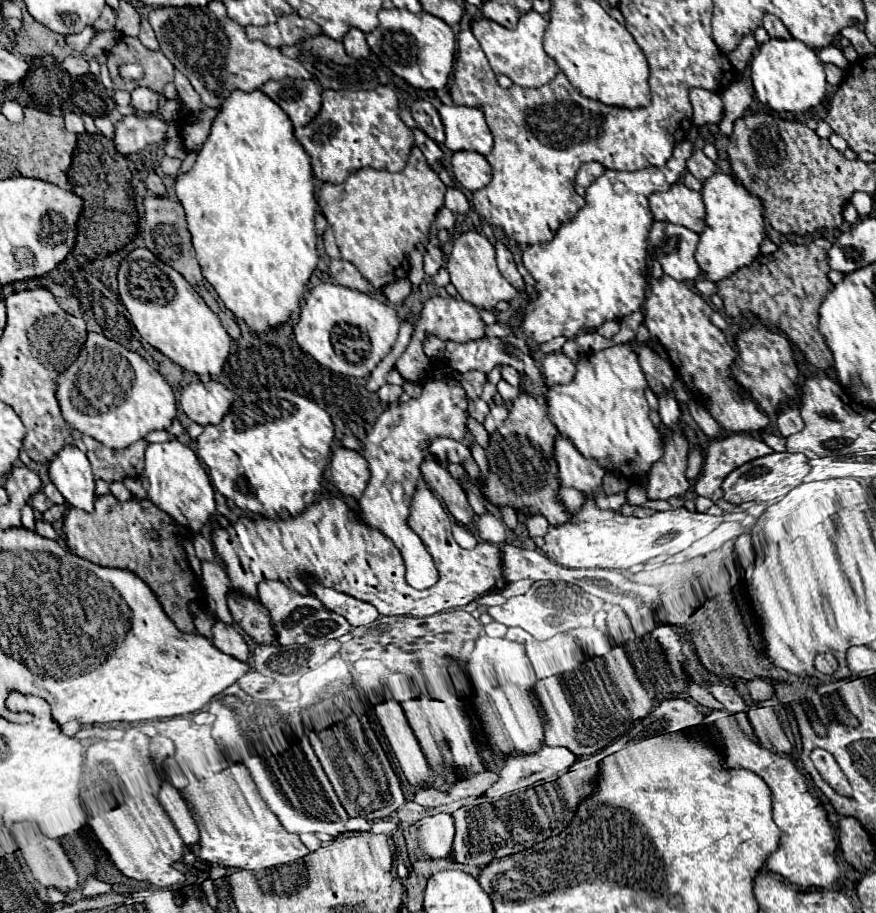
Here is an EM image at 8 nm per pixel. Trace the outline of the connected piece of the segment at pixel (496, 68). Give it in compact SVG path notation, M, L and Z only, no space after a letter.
M535 10L523 14L523 18L519 18L517 28L507 30L505 26L487 20L487 18L479 18L471 24L471 32L475 34L475 38L479 40L491 68L495 74L505 74L513 80L513 84L517 86L543 86L547 84L557 72L557 64L553 58L547 56L547 52L543 50L543 32L549 26L549 20L541 14L537 14Z

